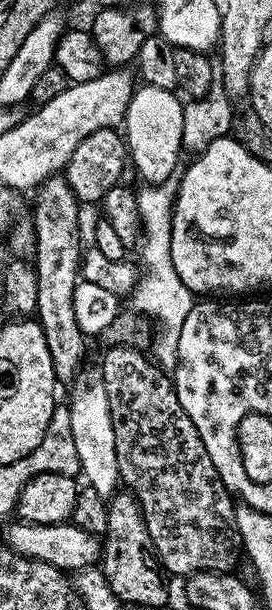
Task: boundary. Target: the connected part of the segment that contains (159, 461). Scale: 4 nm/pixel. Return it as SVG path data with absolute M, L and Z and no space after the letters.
M116 344L108 349L101 361L99 381L104 386L111 411L120 482L136 497L144 513L144 523L162 568L170 576L180 577L199 571L232 572L243 553L237 525L237 505L234 496L223 485L221 474L215 469L198 424L191 421L180 404L172 378L154 360L128 344Z

